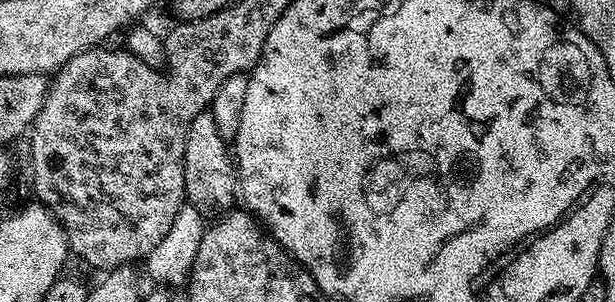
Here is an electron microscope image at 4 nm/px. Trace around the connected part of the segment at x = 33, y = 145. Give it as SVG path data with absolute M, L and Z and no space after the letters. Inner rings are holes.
M97 45L90 50L84 50L80 54L76 54L66 63L66 65L59 68L51 83L46 97L43 102L42 109L39 110L38 117L32 123L28 135L30 141L30 163L32 165L32 183L36 193L35 198L41 202L52 215L59 221L64 235L67 237L69 252L76 256L78 255L84 262L101 271L109 271L116 267L127 266L145 260L148 255L154 251L156 245L164 237L166 237L167 230L170 229L176 218L178 209L185 204L185 137L184 129L178 129L178 119L162 119L162 129L154 129L160 127L158 119L150 119L150 117L158 117L158 115L146 115L146 109L136 109L136 101L130 101L130 97L138 95L140 89L144 89L146 83L146 73L149 67L142 64L138 57L134 57L127 49L120 47L120 49L106 49L107 46ZM136 117L148 117L150 121L138 121ZM166 125L176 125L176 129L166 127Z

